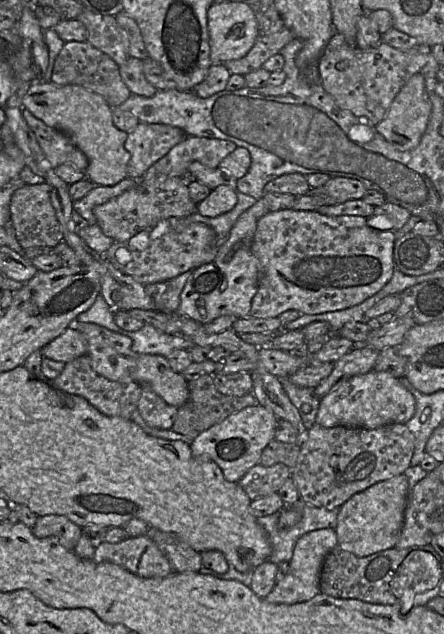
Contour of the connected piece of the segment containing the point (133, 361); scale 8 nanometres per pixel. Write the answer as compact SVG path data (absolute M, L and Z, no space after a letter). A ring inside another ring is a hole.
M75 322L72 327L81 332L88 344L87 355L93 370L100 376L122 384L146 385L168 405L180 408L189 398L188 383L180 373L174 372L161 355L138 354L132 350L132 340L94 323Z

